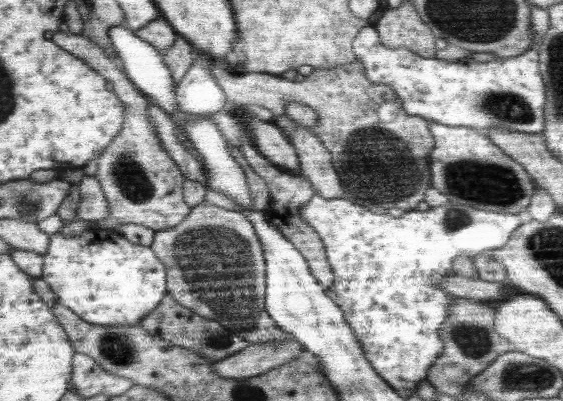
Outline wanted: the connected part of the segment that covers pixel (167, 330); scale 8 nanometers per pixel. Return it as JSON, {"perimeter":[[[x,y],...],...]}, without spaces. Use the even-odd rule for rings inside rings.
{"perimeter":[[[169,294],[165,296],[164,301],[151,312],[144,320],[139,322],[141,326],[151,335],[157,336],[162,340],[166,340],[168,344],[174,344],[187,350],[192,350],[197,354],[201,354],[209,360],[220,361],[232,354],[243,350],[249,342],[239,336],[231,336],[231,334],[223,334],[221,336],[217,322],[208,318],[199,316],[194,310],[187,308],[185,305],[179,304]],[[219,332],[219,347],[215,347],[215,337]]]}

